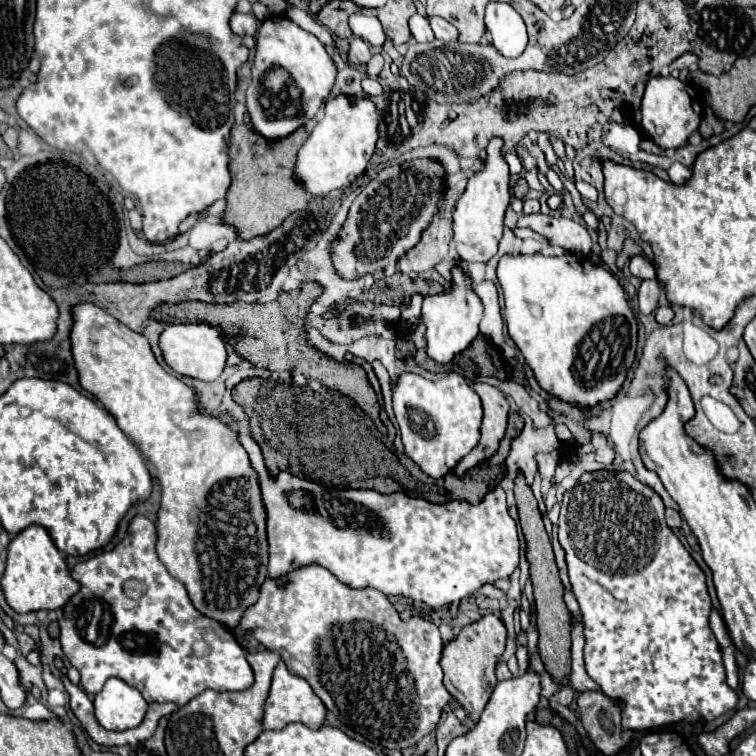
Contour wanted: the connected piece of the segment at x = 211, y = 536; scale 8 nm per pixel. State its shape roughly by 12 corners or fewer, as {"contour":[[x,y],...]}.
{"contour":[[73,305],[81,387],[149,459],[159,559],[235,627],[267,579],[237,435],[141,333]]}

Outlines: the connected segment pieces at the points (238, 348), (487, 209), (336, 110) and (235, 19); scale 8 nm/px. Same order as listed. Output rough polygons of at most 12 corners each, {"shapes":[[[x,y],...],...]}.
{"shapes":[[[319,283],[269,303],[161,303],[151,319],[205,323],[269,371],[297,369],[357,401],[377,395],[359,365],[307,343],[301,325]],[[501,137],[453,213],[461,261],[489,261],[511,201]],[[369,97],[327,101],[295,179],[327,195],[359,177],[379,139]],[[233,13],[231,29],[237,35],[255,35],[253,13]]]}

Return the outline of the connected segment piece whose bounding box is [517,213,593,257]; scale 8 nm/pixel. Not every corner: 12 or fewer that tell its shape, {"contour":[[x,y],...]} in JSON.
{"contour":[[521,215],[533,229],[575,255],[591,255],[587,227],[565,217]]}

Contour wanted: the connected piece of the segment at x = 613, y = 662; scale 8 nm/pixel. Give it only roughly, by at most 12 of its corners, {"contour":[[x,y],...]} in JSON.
{"contour":[[627,471],[565,491],[585,667],[623,727],[735,709],[705,573]]}

